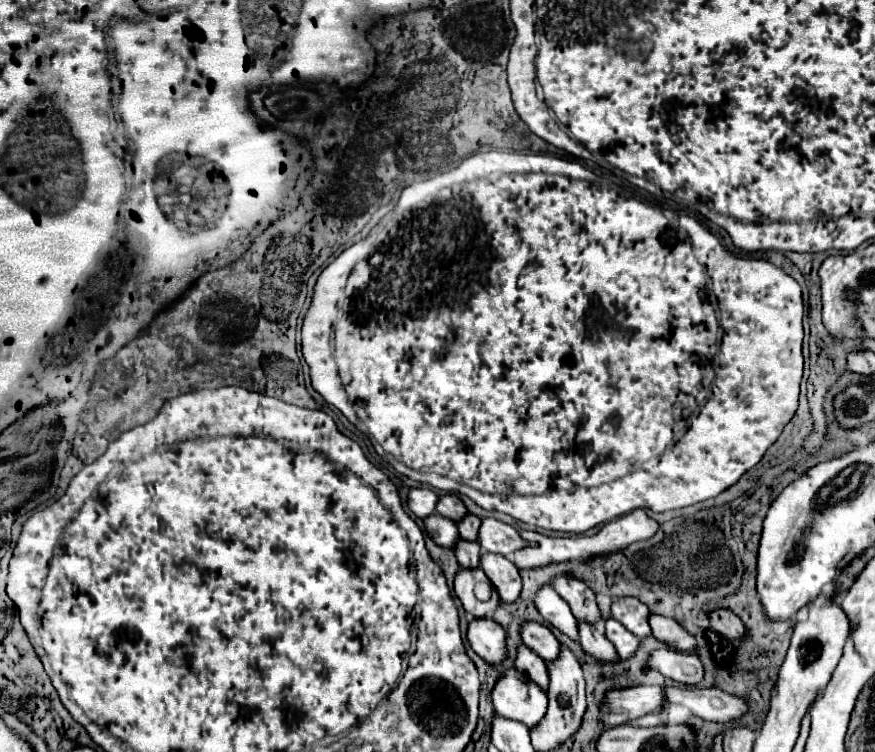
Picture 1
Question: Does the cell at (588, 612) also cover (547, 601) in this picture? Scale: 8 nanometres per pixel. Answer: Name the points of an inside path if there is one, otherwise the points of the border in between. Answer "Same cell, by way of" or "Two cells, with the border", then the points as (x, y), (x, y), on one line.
Two cells, with the border (551, 585), (554, 587), (557, 595), (560, 595), (561, 599), (568, 603), (578, 623)

